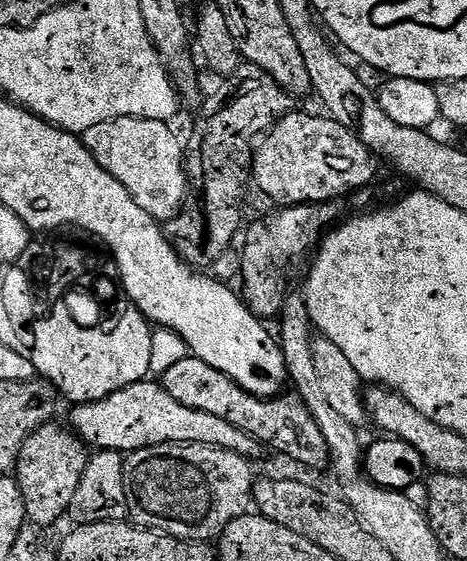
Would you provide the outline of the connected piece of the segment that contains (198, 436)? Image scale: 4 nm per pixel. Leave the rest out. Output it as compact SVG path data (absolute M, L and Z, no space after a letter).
M156 380L135 382L97 402L82 402L75 407L72 414L71 429L89 448L102 450L119 450L127 456L134 450L147 446L170 444L171 442L189 442L190 444L210 444L238 452L249 460L257 460L266 454L265 447L242 428L214 416L211 412L202 412L198 408L186 408L178 404L170 392Z

